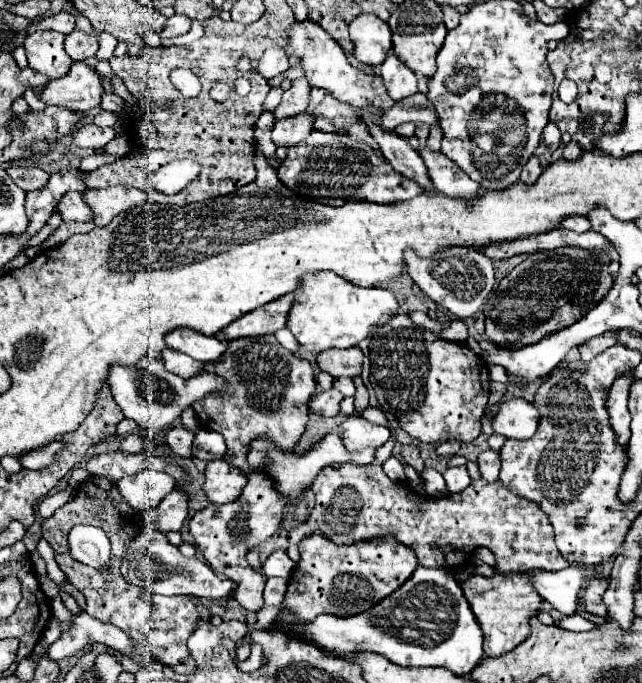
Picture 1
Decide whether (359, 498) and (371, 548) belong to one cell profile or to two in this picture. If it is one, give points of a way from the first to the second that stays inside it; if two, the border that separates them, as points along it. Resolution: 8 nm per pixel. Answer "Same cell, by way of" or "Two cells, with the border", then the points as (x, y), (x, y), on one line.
Two cells, with the border (329, 539), (331, 539), (331, 542), (344, 544), (361, 542), (361, 540), (366, 539), (393, 537), (400, 543), (410, 547), (411, 550)

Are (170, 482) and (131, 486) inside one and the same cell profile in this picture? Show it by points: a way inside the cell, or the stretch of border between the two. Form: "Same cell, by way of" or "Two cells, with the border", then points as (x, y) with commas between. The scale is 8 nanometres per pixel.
Same cell, by way of (141, 480)

